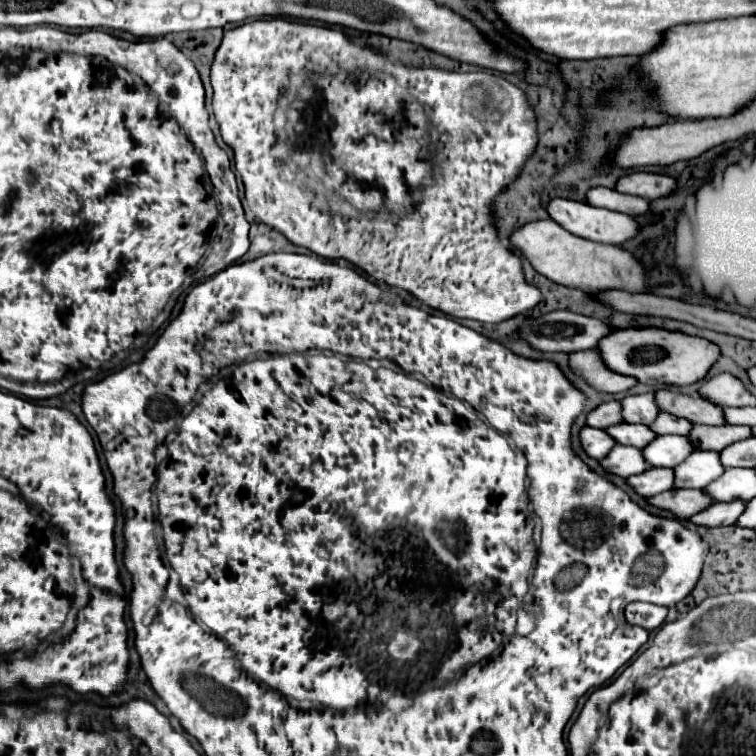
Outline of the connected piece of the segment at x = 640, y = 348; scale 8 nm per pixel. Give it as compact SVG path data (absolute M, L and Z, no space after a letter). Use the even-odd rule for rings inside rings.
M643 327L643 329L617 329L599 343L601 357L605 365L621 375L637 377L639 383L645 385L691 385L701 381L709 369L721 357L721 349L703 337L685 335L681 331L667 331L659 327Z

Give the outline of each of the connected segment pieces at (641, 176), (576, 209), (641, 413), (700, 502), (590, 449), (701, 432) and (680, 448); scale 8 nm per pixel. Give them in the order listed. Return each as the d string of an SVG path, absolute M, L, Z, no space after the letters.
M631 173L625 175L617 181L617 191L621 193L629 193L629 195L639 195L645 197L649 201L667 197L671 193L675 193L677 189L677 181L669 175L659 175L659 173Z
M553 199L547 205L547 211L551 215L553 221L557 221L561 227L565 227L569 233L591 239L591 241L599 241L599 243L609 243L609 245L623 245L625 241L631 241L639 235L641 225L627 213L619 213L619 211L609 211L609 209L601 209L601 207L593 207L589 203L581 203L581 201L571 201L571 199Z
M653 391L643 395L629 395L623 401L623 419L627 423L651 425L657 419L657 401L653 401Z
M669 489L649 497L649 503L673 511L677 519L691 519L701 509L707 509L713 501L709 501L709 493L705 493L705 489Z
M589 425L581 429L581 443L583 443L583 449L587 451L587 455L591 455L595 459L605 459L605 455L609 455L609 451L615 445L613 439L603 429L593 429Z
M693 425L689 437L697 445L697 449L721 451L721 449L729 447L731 443L751 437L751 427L745 427L745 425L723 425L723 427Z
M669 435L653 439L645 449L643 455L651 467L677 467L685 457L695 451L695 445L685 435Z

